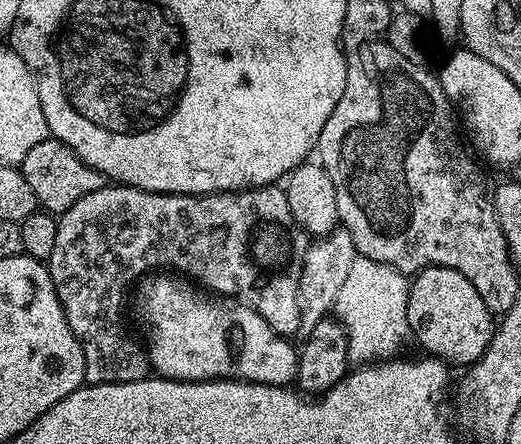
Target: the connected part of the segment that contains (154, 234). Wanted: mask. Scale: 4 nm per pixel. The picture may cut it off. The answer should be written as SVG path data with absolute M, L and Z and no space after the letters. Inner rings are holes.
M106 184L98 192L82 196L74 208L56 218L56 223L58 236L46 265L66 320L82 348L87 385L140 382L149 377L147 349L141 343L139 346L124 327L124 289L157 268L179 272L209 292L239 298L259 312L274 332L292 336L300 329L300 269L310 236L294 220L279 185L198 195L152 194L137 186Z

